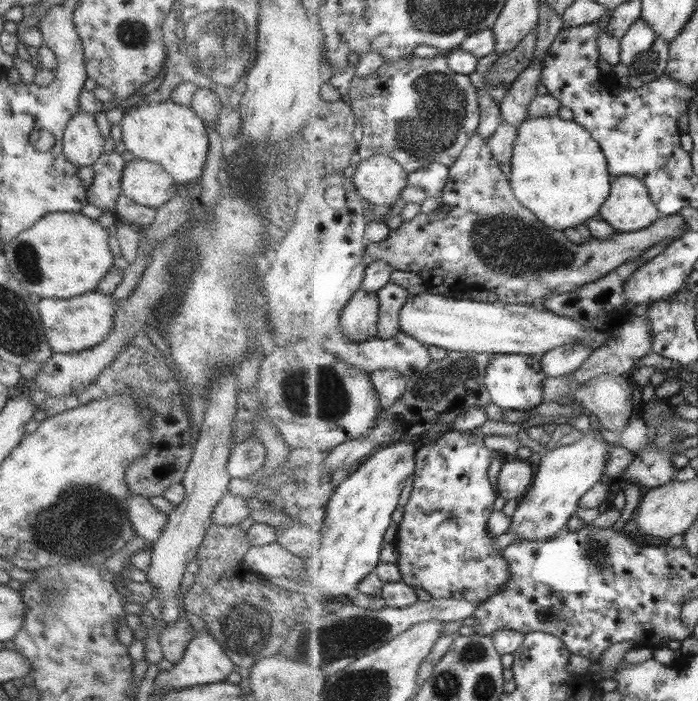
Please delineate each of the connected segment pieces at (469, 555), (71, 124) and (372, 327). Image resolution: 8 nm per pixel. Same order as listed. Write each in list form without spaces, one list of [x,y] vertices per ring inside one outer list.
[[[451,427],[434,445],[421,447],[418,453],[414,489],[394,543],[400,554],[404,582],[429,598],[468,599],[482,604],[500,593],[512,579],[510,562],[506,560],[504,550],[498,551],[498,536],[494,536],[489,528],[490,519],[497,510],[498,493],[488,469],[500,451],[490,450],[486,446],[486,437]]]
[[[80,110],[68,122],[62,150],[76,167],[92,166],[104,153],[104,140],[94,115]]]
[[[359,290],[342,315],[342,331],[355,342],[367,342],[379,336],[381,298],[379,293]]]

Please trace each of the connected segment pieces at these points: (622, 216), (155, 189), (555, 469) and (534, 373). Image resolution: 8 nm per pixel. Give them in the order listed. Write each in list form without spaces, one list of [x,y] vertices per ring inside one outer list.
[[[634,175],[614,178],[612,194],[600,214],[620,233],[644,230],[662,217],[650,187]]]
[[[135,158],[132,161],[128,161],[124,168],[121,194],[128,196],[130,200],[134,200],[134,202],[142,204],[142,206],[150,206],[157,209],[177,194],[176,183],[171,174],[166,172],[160,164]]]
[[[520,429],[517,438],[523,446],[541,456],[540,468],[532,488],[519,500],[510,527],[516,534],[516,540],[552,540],[560,534],[562,528],[568,527],[571,518],[579,514],[581,498],[586,496],[598,483],[608,481],[607,465],[612,444],[604,439],[601,430],[593,430],[584,434],[580,440],[564,446],[556,445],[553,449],[545,449],[543,444],[532,439],[528,431]]]
[[[498,354],[488,370],[486,384],[493,395],[493,403],[503,410],[531,411],[536,406],[545,402],[545,384],[549,380],[549,375],[545,372],[541,358],[534,356],[524,356],[522,354]]]

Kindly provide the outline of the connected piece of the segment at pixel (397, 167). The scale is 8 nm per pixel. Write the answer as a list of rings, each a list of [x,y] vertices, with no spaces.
[[[385,154],[363,159],[356,171],[351,172],[363,198],[373,204],[389,206],[399,202],[410,184],[410,175],[398,159]]]

